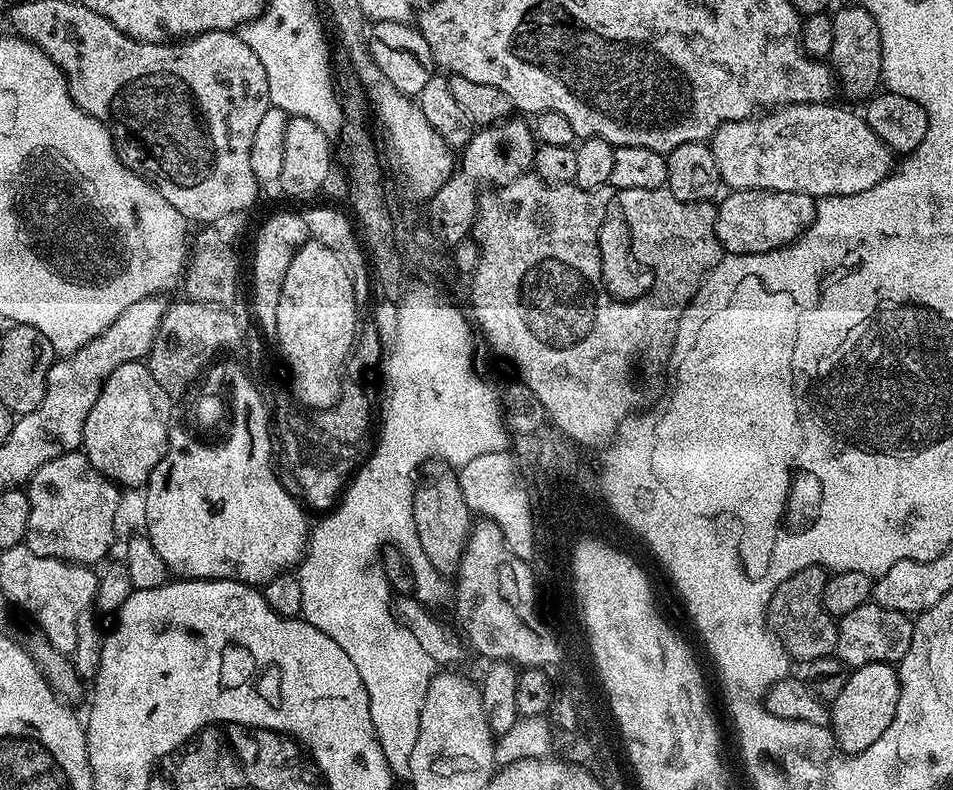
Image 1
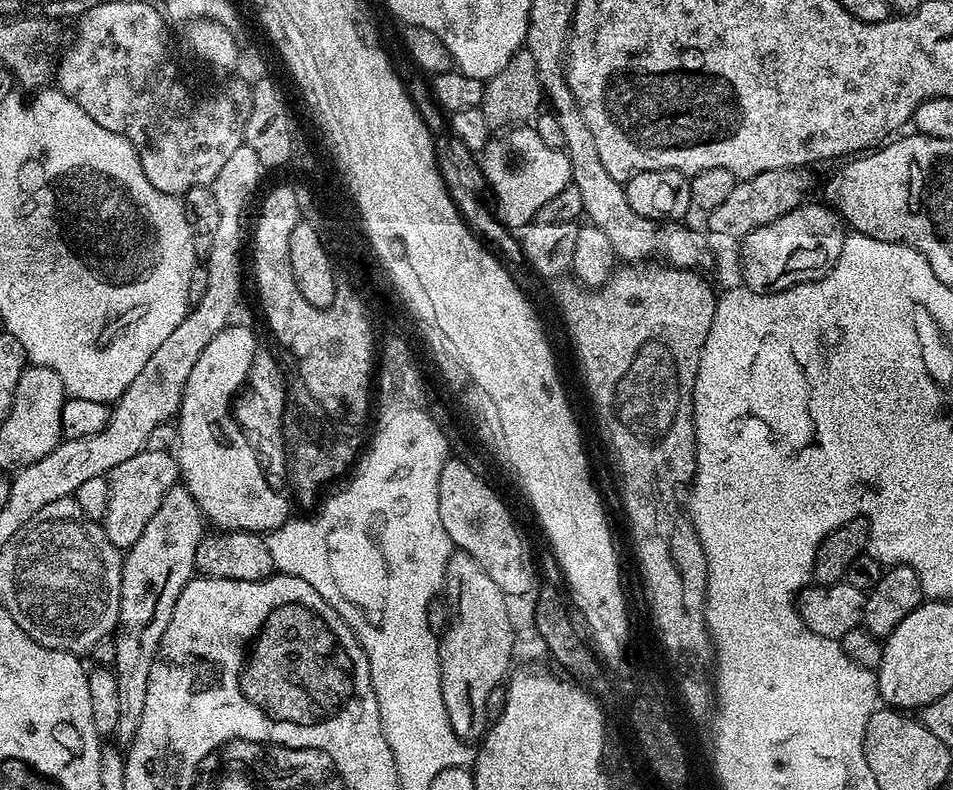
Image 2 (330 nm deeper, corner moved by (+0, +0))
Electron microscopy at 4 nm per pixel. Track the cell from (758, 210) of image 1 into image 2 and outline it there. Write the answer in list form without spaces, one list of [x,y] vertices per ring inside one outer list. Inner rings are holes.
[[[805,202],[766,226],[758,226],[740,244],[743,283],[755,292],[781,292],[795,284],[820,280],[838,262],[846,224],[831,207]]]

